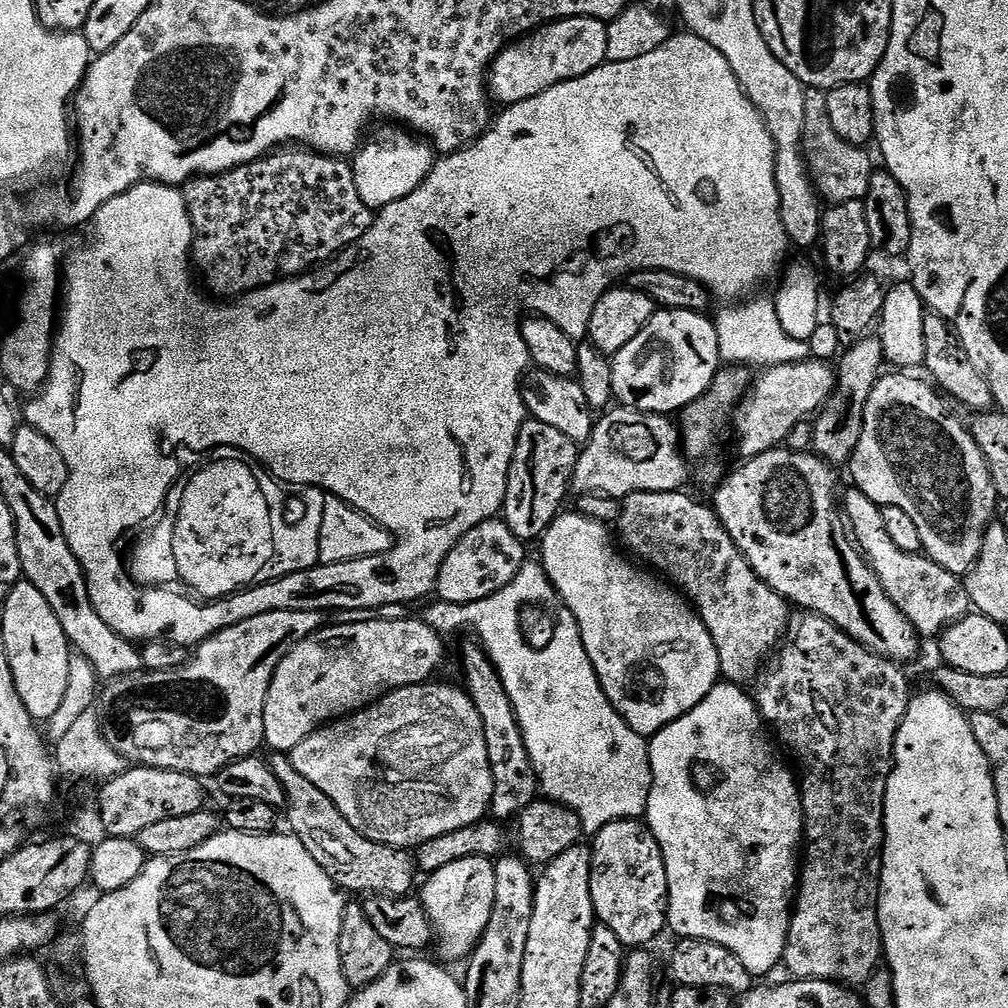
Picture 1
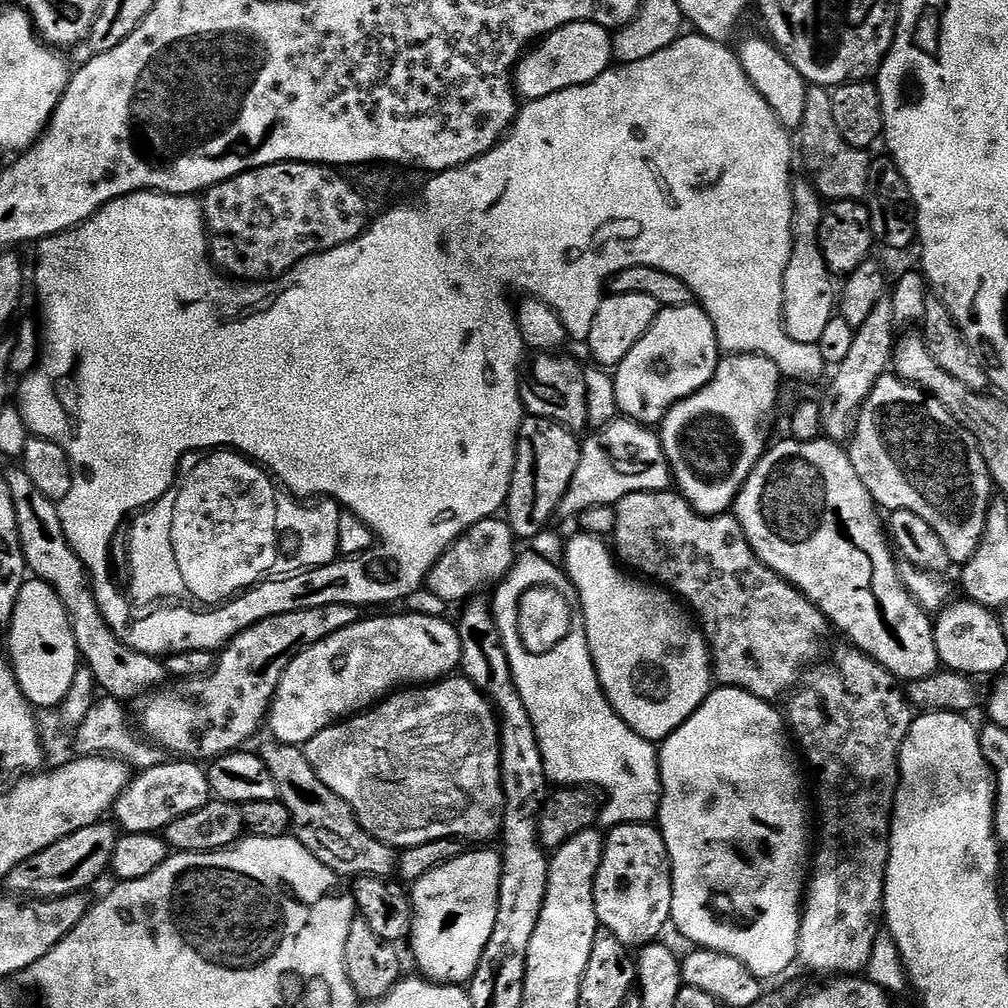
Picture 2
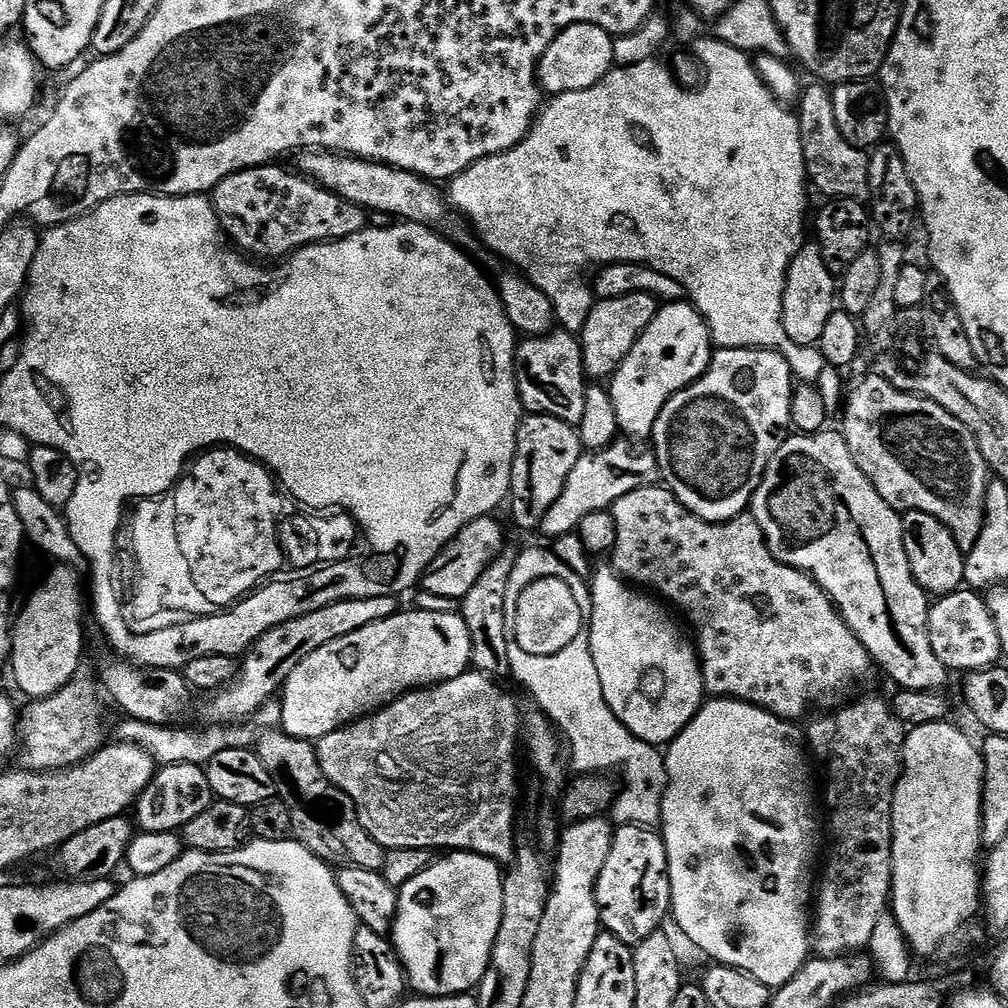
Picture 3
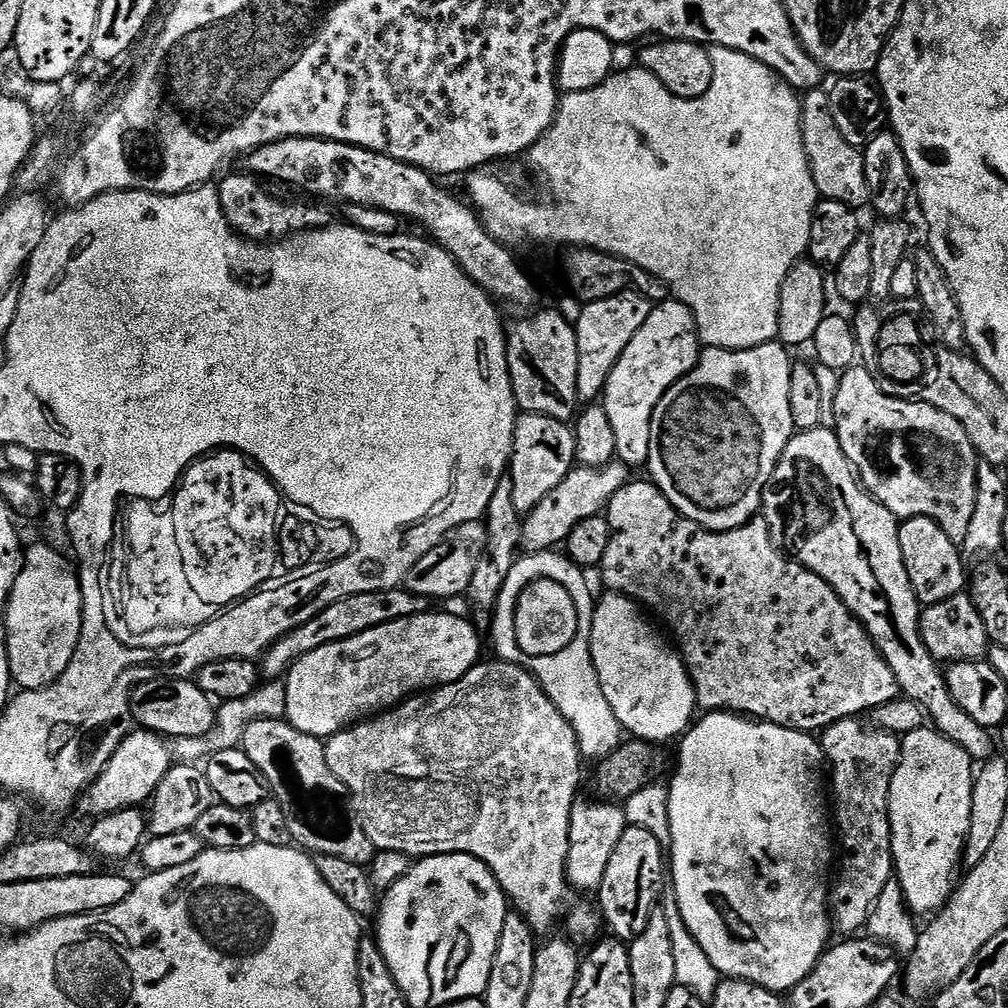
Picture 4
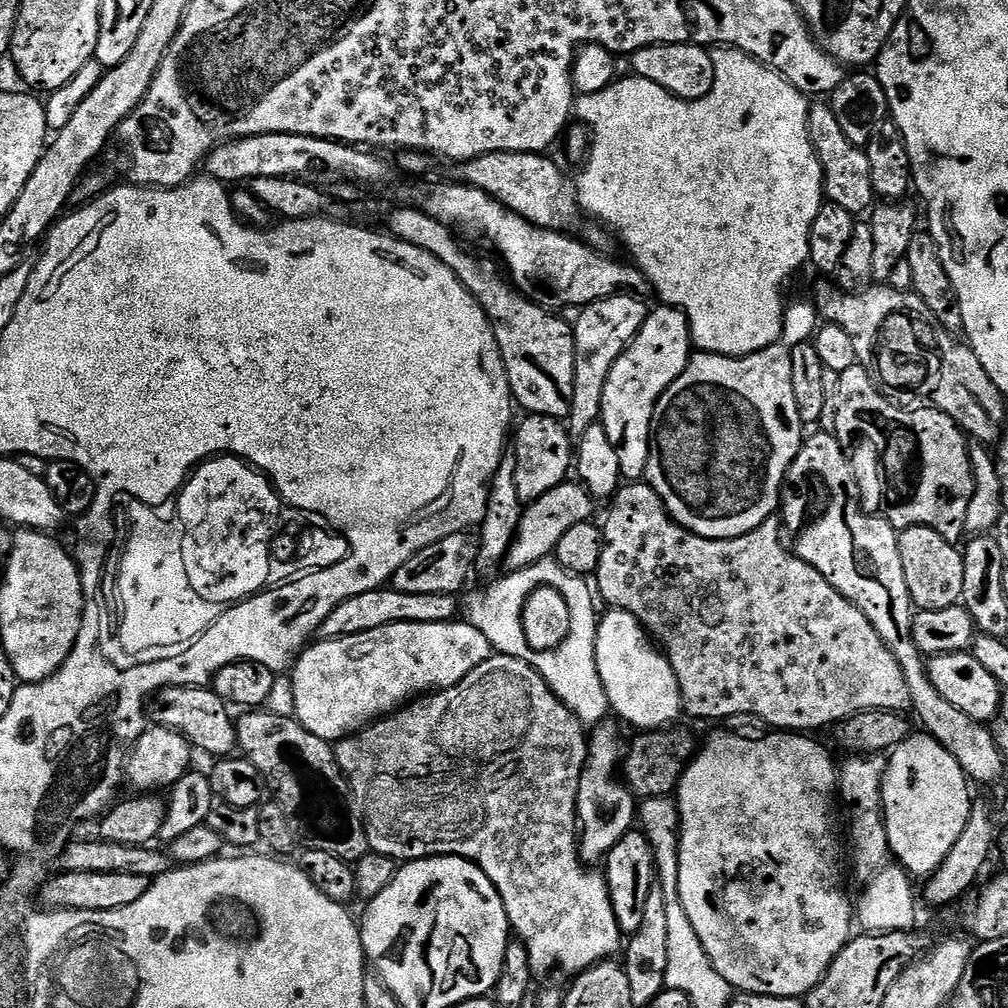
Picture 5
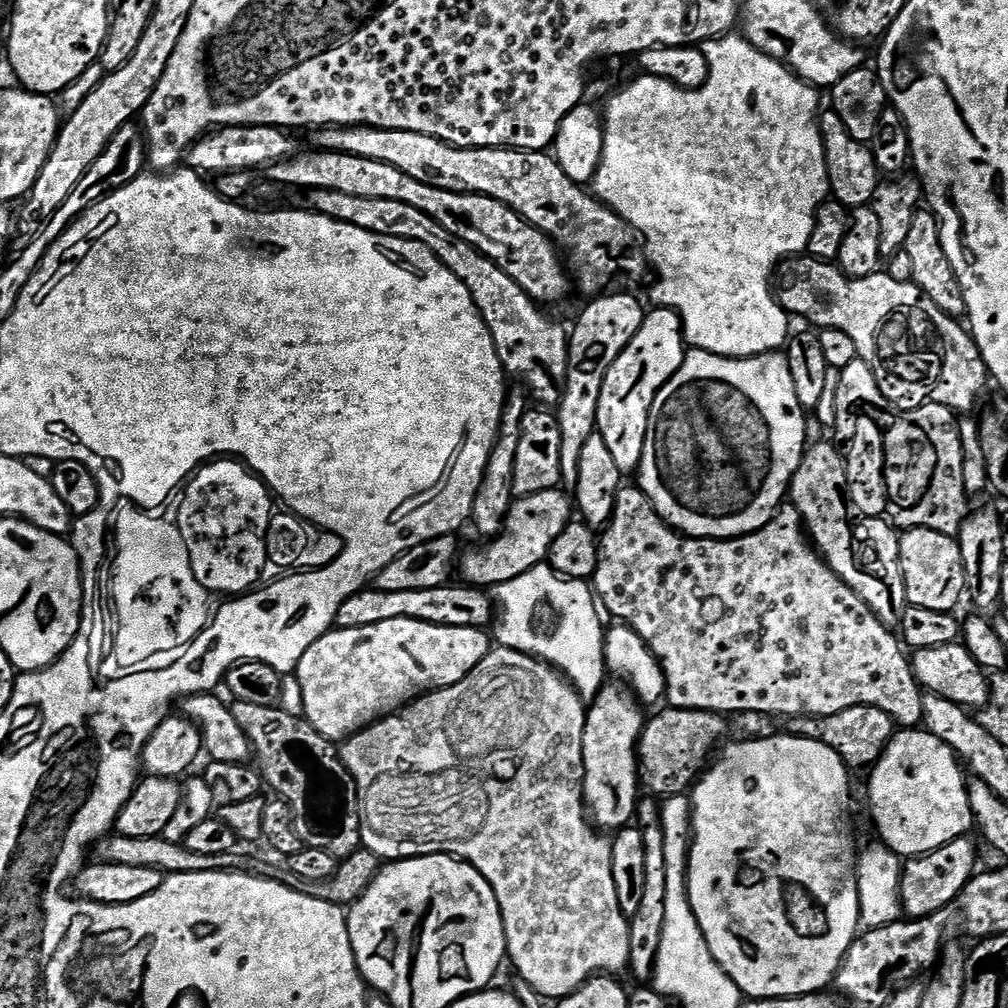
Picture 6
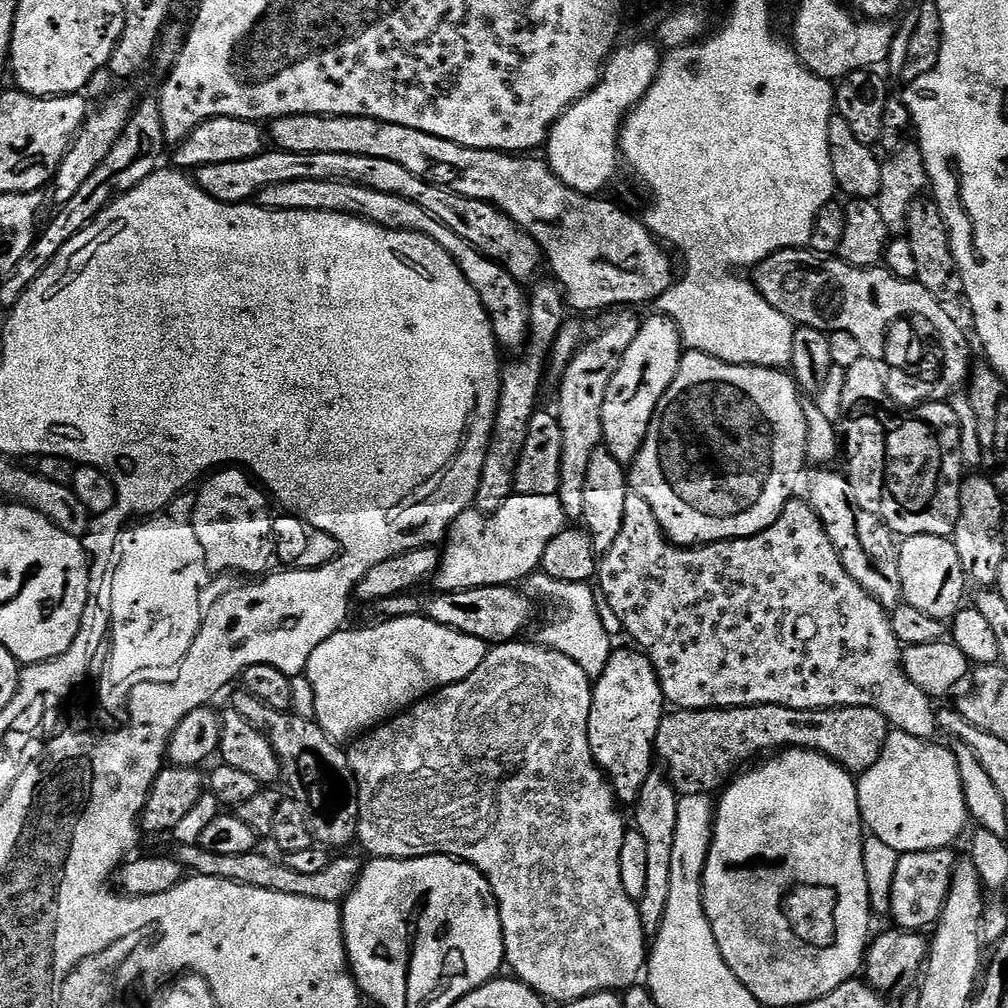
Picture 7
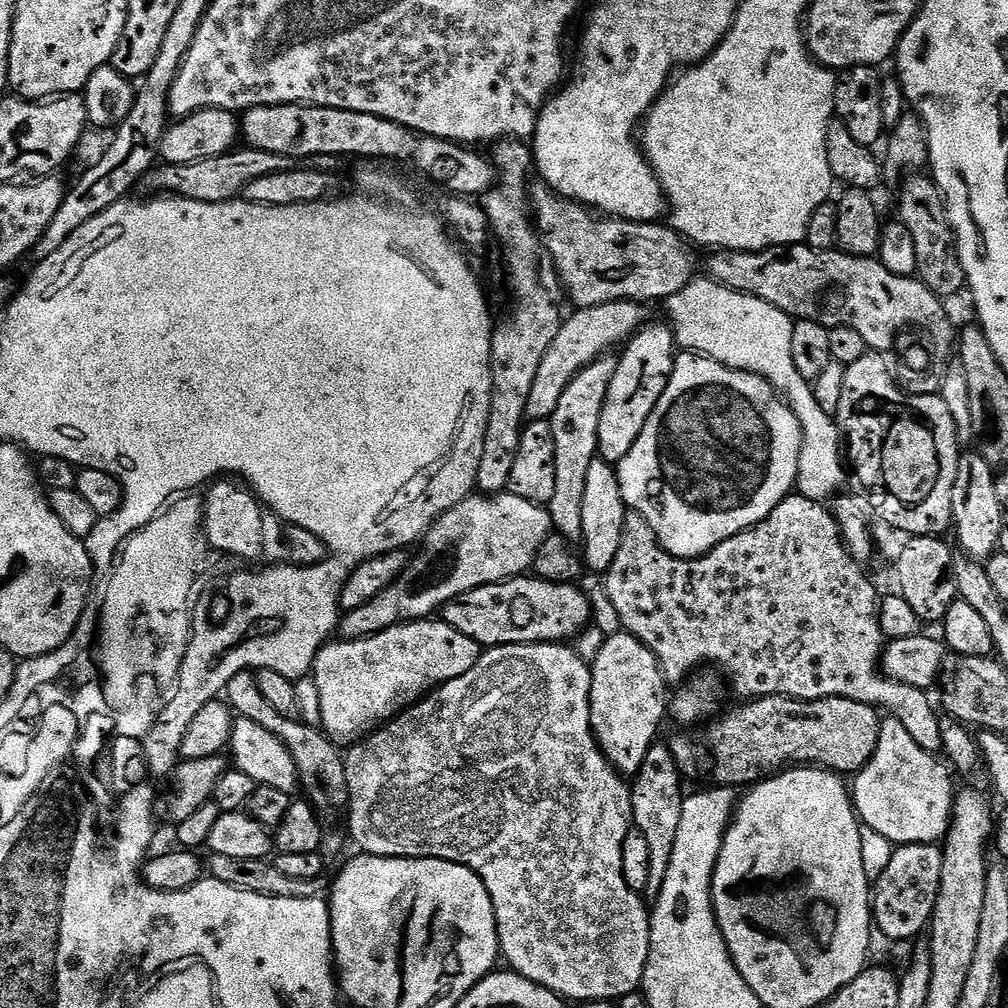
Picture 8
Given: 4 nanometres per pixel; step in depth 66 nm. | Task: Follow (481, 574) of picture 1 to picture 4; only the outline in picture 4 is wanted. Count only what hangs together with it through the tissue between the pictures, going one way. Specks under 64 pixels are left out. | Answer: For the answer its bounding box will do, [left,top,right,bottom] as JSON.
[403,520,488,601]

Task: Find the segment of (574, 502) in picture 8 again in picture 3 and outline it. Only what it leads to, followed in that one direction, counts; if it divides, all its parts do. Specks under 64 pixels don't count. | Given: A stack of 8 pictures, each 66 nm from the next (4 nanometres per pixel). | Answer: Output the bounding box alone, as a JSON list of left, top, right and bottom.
[578,294,658,382]

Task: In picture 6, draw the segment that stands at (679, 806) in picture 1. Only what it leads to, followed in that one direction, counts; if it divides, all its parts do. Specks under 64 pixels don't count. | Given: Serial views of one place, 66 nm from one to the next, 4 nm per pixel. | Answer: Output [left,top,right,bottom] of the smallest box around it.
[688,735,862,1000]

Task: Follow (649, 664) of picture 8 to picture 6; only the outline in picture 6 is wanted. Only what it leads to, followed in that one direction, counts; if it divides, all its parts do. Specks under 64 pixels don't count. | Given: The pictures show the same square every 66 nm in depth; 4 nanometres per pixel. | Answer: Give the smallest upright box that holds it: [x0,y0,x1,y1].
[582,682,646,830]

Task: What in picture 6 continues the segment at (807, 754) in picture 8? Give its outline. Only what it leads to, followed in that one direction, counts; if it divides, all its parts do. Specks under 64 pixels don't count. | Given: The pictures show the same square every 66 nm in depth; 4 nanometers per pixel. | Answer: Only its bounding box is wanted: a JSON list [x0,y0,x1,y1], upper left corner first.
[640,704,898,797]

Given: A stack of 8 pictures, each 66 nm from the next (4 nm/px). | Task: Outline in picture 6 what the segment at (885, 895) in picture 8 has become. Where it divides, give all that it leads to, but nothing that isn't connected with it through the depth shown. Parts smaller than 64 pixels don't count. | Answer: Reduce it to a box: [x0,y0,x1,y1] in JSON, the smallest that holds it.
[900,836,978,920]

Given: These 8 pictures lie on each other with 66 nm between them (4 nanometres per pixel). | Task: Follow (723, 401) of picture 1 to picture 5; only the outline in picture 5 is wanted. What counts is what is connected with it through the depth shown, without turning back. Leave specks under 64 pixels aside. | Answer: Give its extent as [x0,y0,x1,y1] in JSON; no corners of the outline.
[647,342,806,540]

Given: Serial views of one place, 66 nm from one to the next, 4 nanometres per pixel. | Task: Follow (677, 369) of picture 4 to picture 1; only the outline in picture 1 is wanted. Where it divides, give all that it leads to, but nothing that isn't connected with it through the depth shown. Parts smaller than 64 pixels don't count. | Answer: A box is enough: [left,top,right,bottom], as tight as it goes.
[611,308,722,414]

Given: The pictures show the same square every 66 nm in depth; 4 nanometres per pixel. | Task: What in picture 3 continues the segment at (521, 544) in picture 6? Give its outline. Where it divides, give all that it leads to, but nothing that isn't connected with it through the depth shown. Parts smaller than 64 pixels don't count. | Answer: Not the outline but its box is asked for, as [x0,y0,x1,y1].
[539,443,660,536]

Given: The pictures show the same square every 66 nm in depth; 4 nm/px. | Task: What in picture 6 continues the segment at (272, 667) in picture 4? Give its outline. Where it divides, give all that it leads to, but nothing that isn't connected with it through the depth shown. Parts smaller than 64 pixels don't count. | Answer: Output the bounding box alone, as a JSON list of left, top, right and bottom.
[335,582,494,629]

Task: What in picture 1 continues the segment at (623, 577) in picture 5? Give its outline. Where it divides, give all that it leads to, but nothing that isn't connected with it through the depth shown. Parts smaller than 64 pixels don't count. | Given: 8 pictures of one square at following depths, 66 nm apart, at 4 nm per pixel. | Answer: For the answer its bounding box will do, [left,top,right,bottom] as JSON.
[618,490,790,686]

